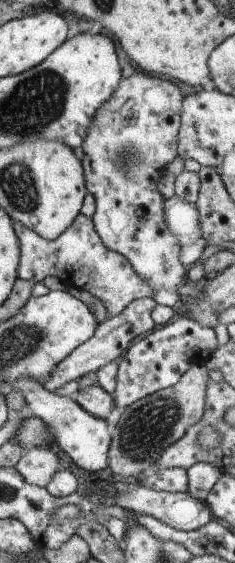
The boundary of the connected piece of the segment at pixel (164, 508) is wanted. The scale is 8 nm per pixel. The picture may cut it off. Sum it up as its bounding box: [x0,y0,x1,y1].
[114,484,213,531]

